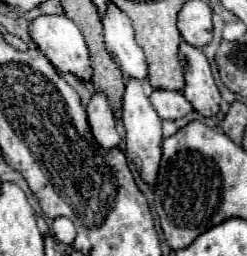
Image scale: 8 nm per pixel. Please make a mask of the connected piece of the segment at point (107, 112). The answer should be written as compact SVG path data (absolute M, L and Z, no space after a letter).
M104 94L92 96L92 100L86 106L86 112L96 142L102 148L116 148L120 144L120 134L116 130L116 118L106 96Z

